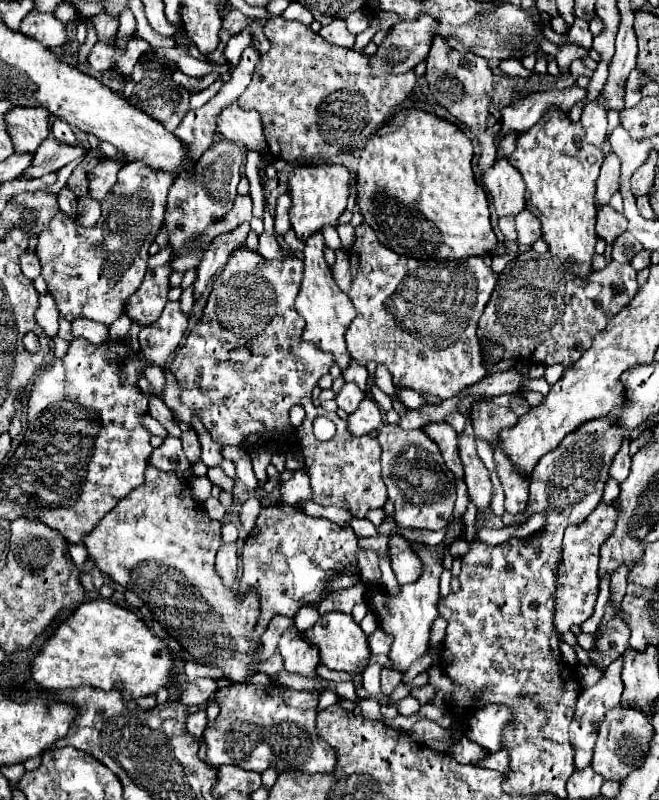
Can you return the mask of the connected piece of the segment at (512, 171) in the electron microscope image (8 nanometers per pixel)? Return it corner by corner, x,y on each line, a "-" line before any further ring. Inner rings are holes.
507,158
495,160
487,172
483,172
483,186
493,198
493,206
499,216
517,216
525,208
525,184
517,168

